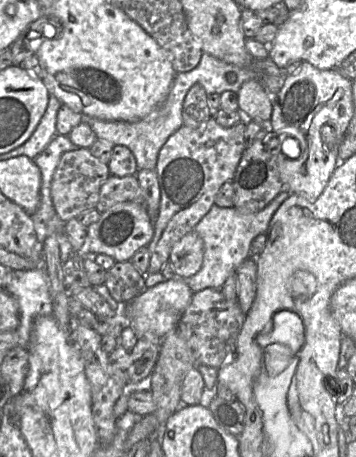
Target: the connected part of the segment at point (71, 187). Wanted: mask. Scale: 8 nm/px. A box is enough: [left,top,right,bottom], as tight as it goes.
[51,148,109,222]

